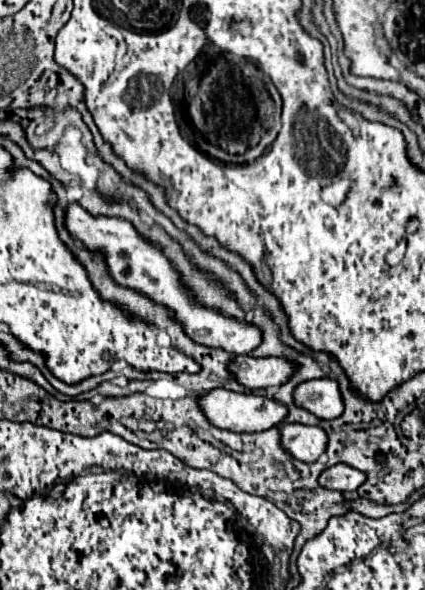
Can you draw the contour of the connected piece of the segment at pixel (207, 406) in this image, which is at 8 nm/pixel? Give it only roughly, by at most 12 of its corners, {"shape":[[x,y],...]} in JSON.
{"shape":[[205,391],[209,423],[233,433],[279,425],[287,409],[269,397]]}

